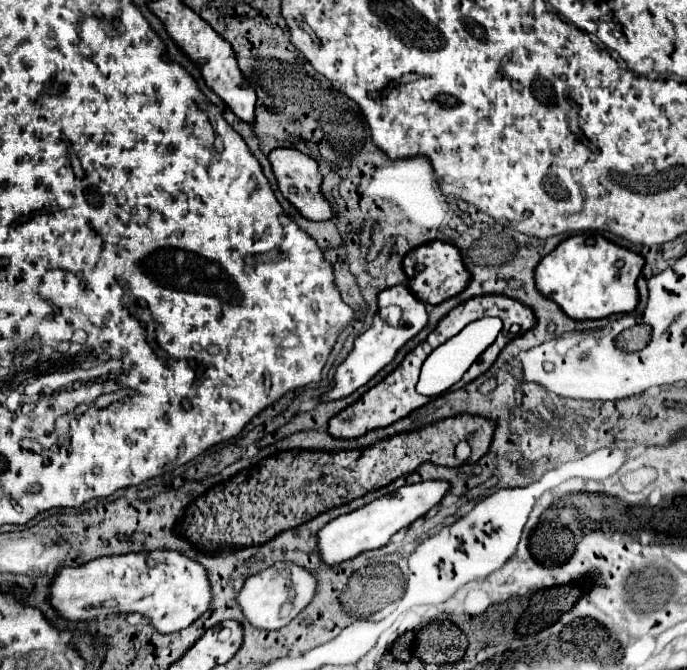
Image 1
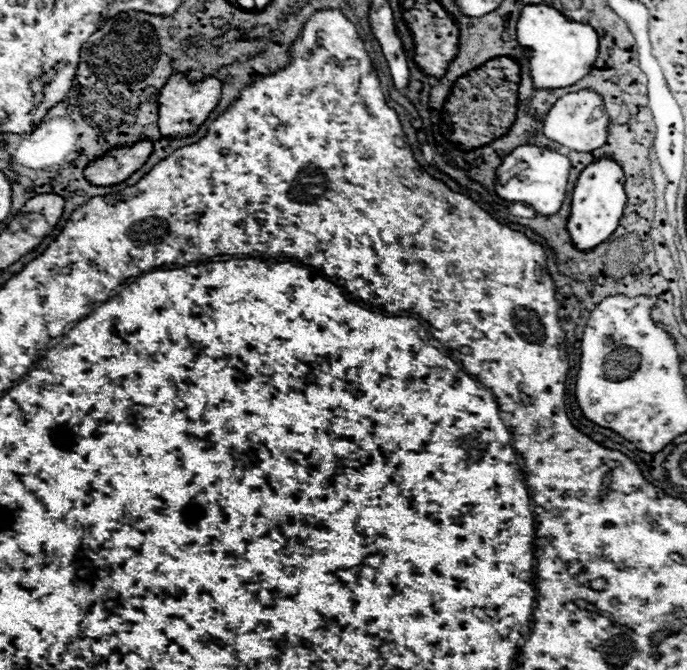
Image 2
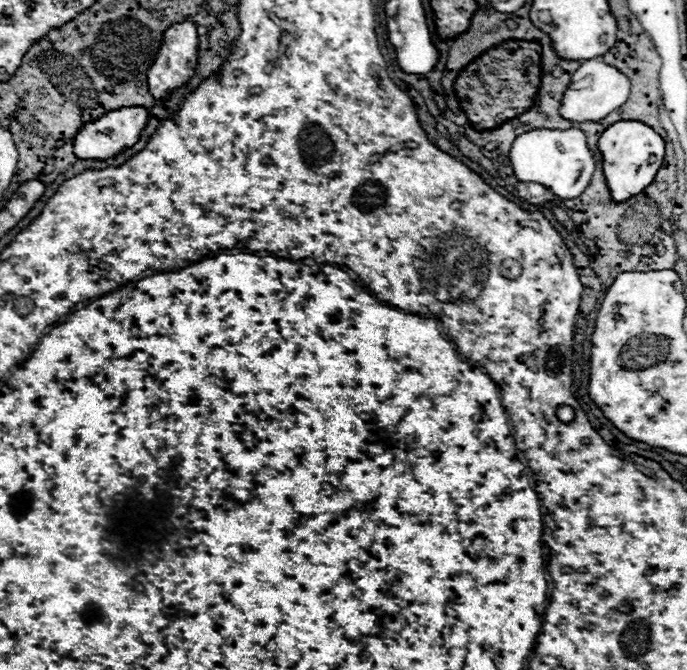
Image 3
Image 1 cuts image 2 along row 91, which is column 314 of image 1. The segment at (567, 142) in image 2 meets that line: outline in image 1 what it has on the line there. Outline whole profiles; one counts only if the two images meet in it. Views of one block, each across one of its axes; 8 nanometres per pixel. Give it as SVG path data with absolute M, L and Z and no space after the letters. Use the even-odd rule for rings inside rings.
M278 562L272 568L246 578L242 590L236 596L236 604L240 606L244 618L254 628L278 630L286 626L302 610L302 606L306 606L306 602L310 602L310 598L314 596L314 590L316 590L316 582L312 574L308 574L300 566Z

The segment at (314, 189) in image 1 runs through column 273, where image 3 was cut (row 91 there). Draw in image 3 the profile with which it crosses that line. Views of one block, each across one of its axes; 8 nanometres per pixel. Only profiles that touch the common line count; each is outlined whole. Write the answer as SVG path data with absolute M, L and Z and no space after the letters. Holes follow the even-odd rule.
M182 20L172 24L160 44L160 50L154 58L154 64L148 70L148 88L152 92L152 96L156 100L166 98L166 94L172 88L182 86L194 72L194 64L196 64L196 54L198 54L198 34L196 34L196 26L190 20Z

